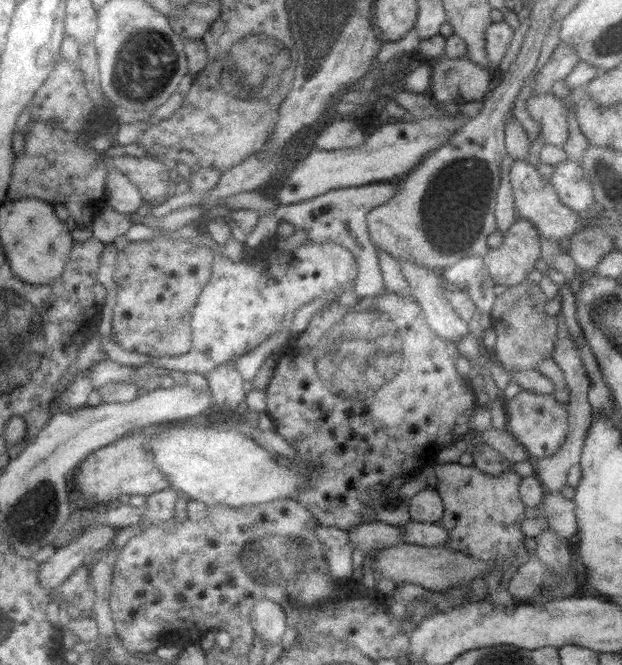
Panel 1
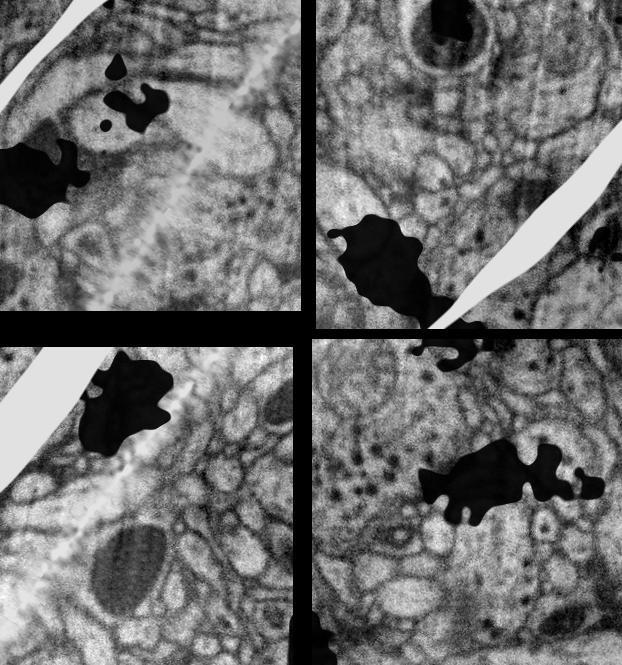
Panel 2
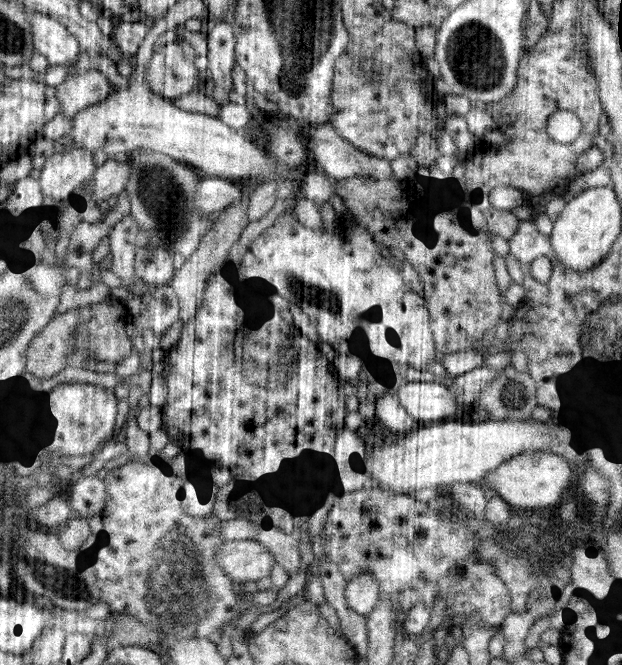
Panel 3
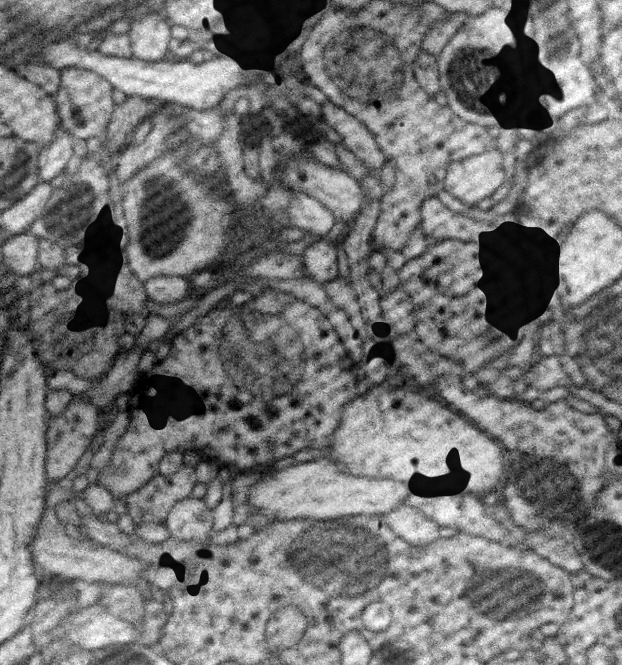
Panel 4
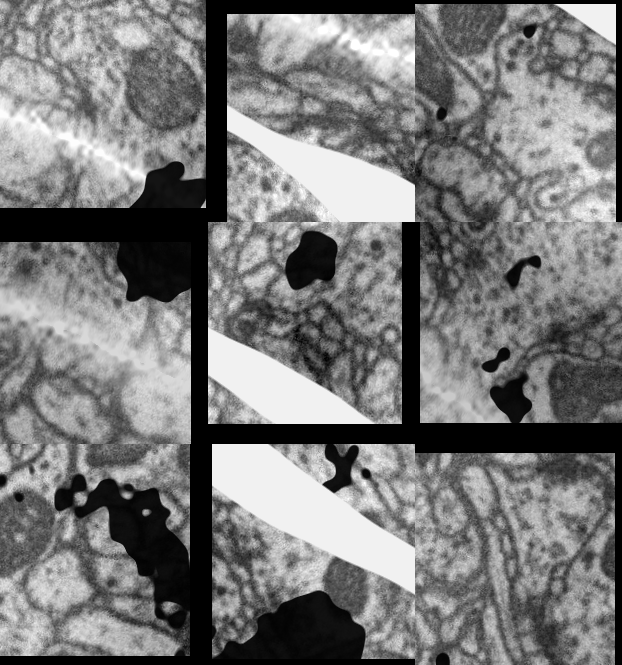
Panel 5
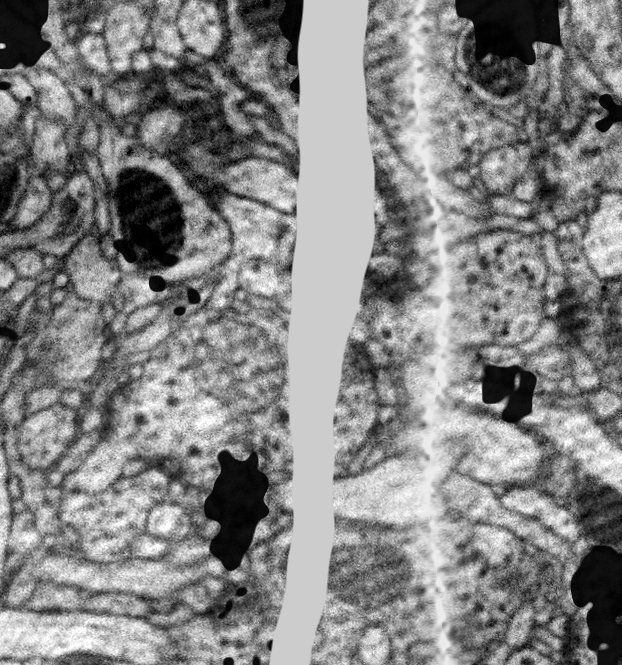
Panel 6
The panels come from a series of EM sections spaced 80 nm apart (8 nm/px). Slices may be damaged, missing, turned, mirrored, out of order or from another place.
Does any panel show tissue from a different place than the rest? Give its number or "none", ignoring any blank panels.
5

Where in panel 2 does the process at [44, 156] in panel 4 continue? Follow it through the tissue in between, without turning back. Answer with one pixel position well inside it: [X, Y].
[225, 475]

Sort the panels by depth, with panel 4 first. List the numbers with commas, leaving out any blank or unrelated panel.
4, 6, 1, 2, 3

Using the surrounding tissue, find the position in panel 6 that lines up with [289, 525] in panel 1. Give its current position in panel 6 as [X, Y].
[353, 540]

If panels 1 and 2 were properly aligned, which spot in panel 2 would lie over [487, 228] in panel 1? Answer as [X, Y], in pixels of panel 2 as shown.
[160, 593]

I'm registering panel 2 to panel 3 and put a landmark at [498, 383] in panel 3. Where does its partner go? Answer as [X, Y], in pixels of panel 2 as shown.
[135, 31]

